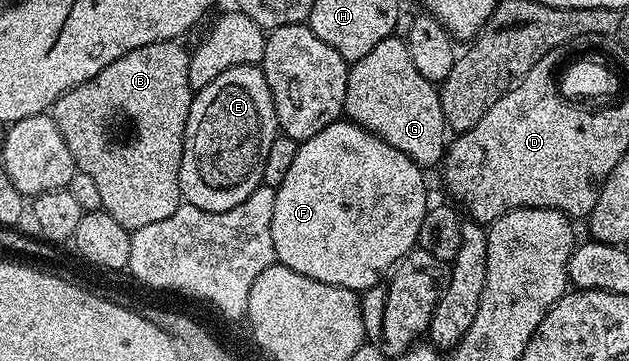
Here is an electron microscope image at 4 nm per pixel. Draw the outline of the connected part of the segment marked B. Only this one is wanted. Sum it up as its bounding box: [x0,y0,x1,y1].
[55,40,193,230]

